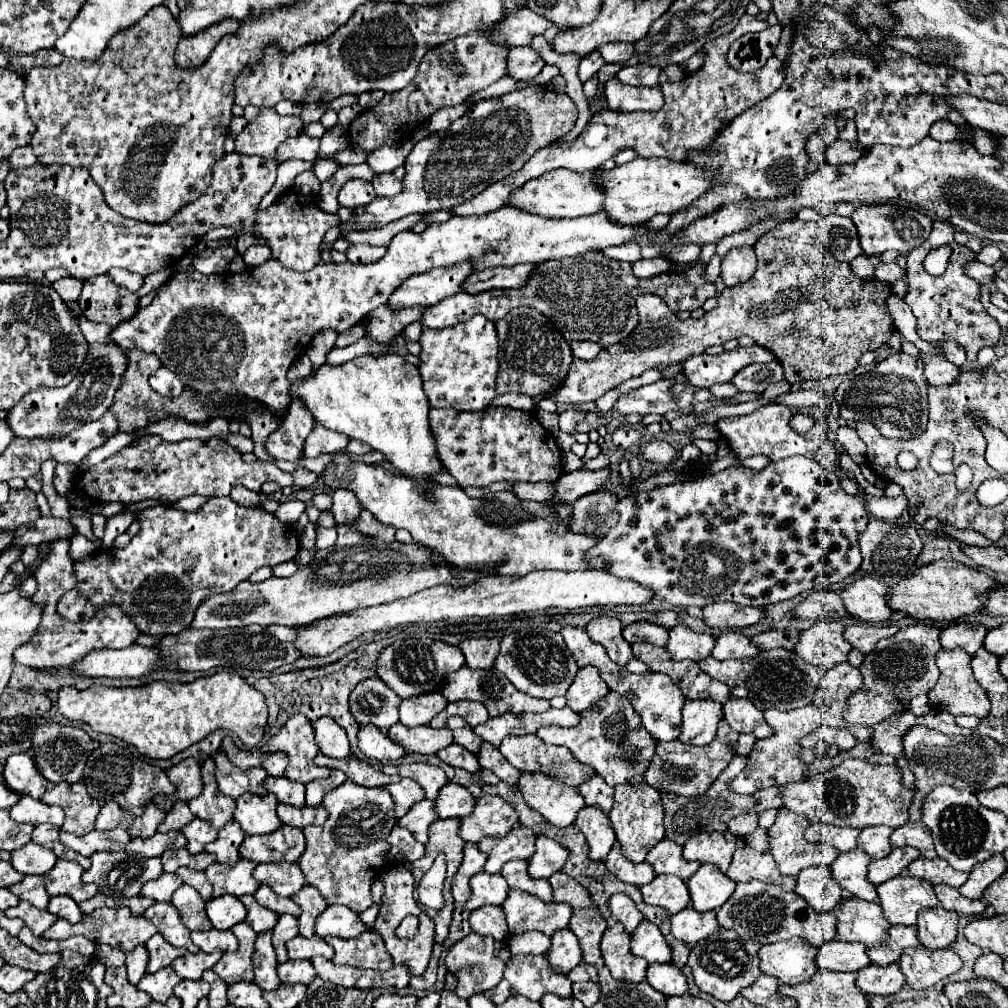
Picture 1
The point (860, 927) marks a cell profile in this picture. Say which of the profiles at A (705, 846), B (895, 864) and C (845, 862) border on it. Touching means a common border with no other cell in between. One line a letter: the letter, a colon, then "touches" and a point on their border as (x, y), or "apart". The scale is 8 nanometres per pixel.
A: apart
B: apart
C: touches (865, 899)

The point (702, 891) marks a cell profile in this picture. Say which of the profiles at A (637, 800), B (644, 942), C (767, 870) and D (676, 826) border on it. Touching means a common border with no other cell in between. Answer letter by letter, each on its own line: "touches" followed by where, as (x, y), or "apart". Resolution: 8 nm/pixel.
A: apart
B: apart
C: touches (730, 878)
D: apart

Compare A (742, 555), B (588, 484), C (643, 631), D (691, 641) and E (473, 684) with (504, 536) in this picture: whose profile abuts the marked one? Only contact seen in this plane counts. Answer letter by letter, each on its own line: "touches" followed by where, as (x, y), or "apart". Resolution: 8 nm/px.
A: touches (597, 555)
B: touches (561, 501)
C: apart
D: apart
E: apart

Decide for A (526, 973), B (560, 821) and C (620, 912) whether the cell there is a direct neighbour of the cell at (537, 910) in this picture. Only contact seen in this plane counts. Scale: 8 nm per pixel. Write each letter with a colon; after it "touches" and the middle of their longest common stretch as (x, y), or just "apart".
A: apart
B: apart
C: apart

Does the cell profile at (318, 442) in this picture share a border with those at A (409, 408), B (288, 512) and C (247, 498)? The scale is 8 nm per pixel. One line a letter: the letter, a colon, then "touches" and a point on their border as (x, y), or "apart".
A: touches (332, 430)
B: apart
C: apart

